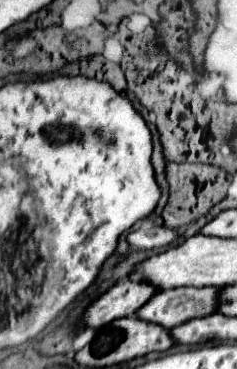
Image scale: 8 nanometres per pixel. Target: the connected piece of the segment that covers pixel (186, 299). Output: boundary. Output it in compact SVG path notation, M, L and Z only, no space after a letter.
M178 287L158 291L150 301L138 309L138 319L158 323L160 327L172 329L194 317L206 317L216 309L216 297L220 287Z

